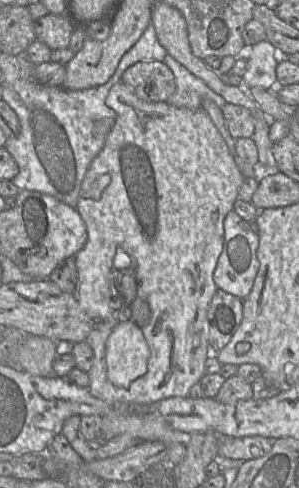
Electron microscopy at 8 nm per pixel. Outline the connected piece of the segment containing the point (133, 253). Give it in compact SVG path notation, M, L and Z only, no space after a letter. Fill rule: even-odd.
M122 81L116 83L112 86L112 88L110 89L108 96L106 98L106 105L116 112L116 121L115 121L115 124L106 139L104 147L99 152L99 154L92 160L92 162L91 162L91 164L85 174L85 177L84 177L82 184L81 184L81 189L80 189L78 201L77 201L76 207L75 207L84 221L84 223L86 225L86 230L88 233L88 238L87 238L87 241L86 241L84 247L74 256L76 268L77 268L77 273L78 273L78 282L77 282L77 287L76 287L76 291L74 294L77 298L77 301L79 303L81 309L85 313L88 323L91 327L90 333L89 333L88 337L86 338L85 342L92 348L93 353L94 353L93 365L88 372L88 375L90 378L90 385L89 385L88 390L93 397L102 400L108 406L107 412L104 415L102 415L102 417L101 417L102 418L102 437L104 437L105 441L109 441L118 435L130 435L141 442L159 441L166 446L168 459L169 459L171 465L175 466L175 465L179 464L183 460L184 456L186 455L186 445L184 444L184 442L186 442L186 433L172 428L171 425L162 417L162 415L158 411L152 409L152 406L156 402L166 399L166 398L169 398L169 397L188 397L191 387L193 385L195 385L196 383L199 383L201 378L207 373L206 369L205 369L205 362L206 362L206 359L208 358L208 347L210 345L209 344L209 325L208 325L208 319L207 319L207 310L208 310L208 306L210 304L210 301L211 301L213 295L215 294L216 290L218 289L215 282L214 282L214 279L213 279L213 273L214 273L218 258L219 258L219 256L222 252L222 249L223 249L223 242L224 242L223 222L224 222L224 218L229 211L233 210L233 204L236 201L236 199L238 198L239 189L240 189L242 182L244 180L244 176L240 172L240 170L238 169L233 156L230 154L227 143L225 142L225 140L223 139L221 134L219 133L217 127L212 122L211 118L208 116L208 114L203 109L191 110L188 108L172 106L172 105L168 104L168 102L150 103L150 102L143 101L143 100L139 99L132 91L130 91L124 85L124 83ZM118 263L120 263L123 271L127 271L129 274L133 275L133 277L135 279L135 288L136 288L136 293L135 293L134 299L126 305L126 307L129 308L130 312L131 312L130 319L123 320L123 321L119 321L119 316L121 314L121 311L119 313L117 310L114 310L113 308L110 307L110 302L113 301L113 294L116 293L116 288L114 285L114 272L115 272L115 268L118 267ZM124 321L132 322L134 324L136 324L141 329L141 331L143 332L144 337L146 339L146 342L148 344L149 350L150 350L150 356L149 356L148 363L147 363L147 372L143 376L134 380L128 388L116 387L115 385L113 385L109 381L108 376L107 376L107 365L106 365L106 342L107 342L107 339L108 339L109 335L111 334L111 332L113 331L113 329L115 328L115 326L119 322L124 322Z

